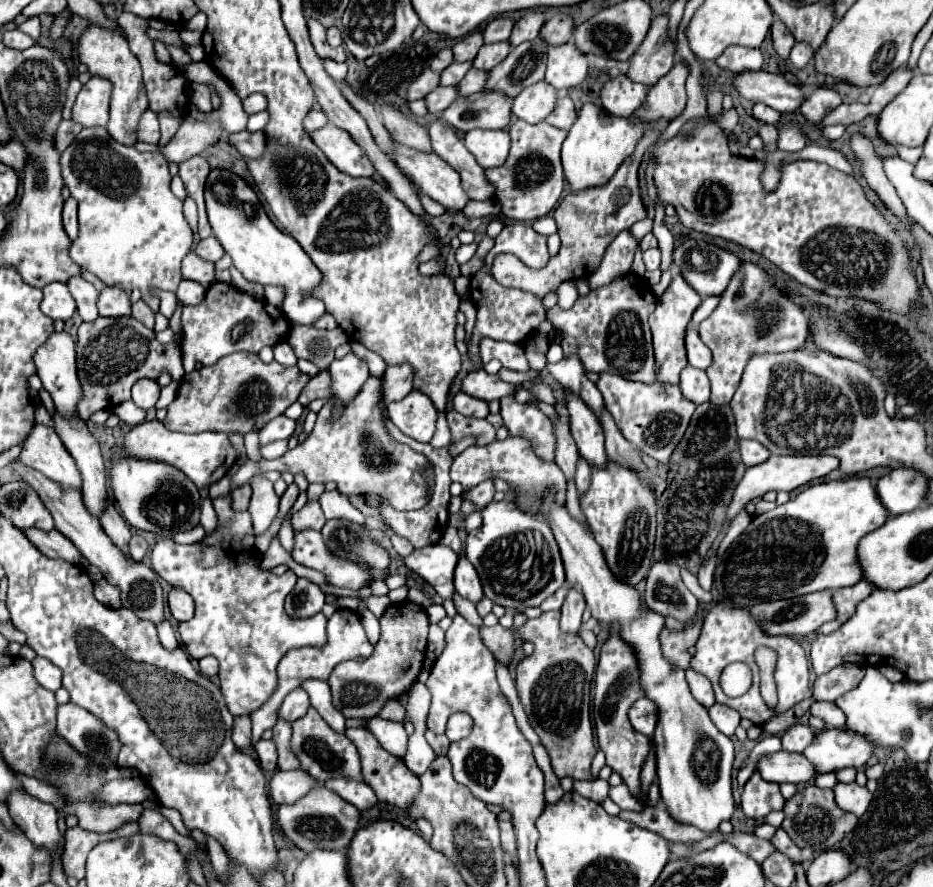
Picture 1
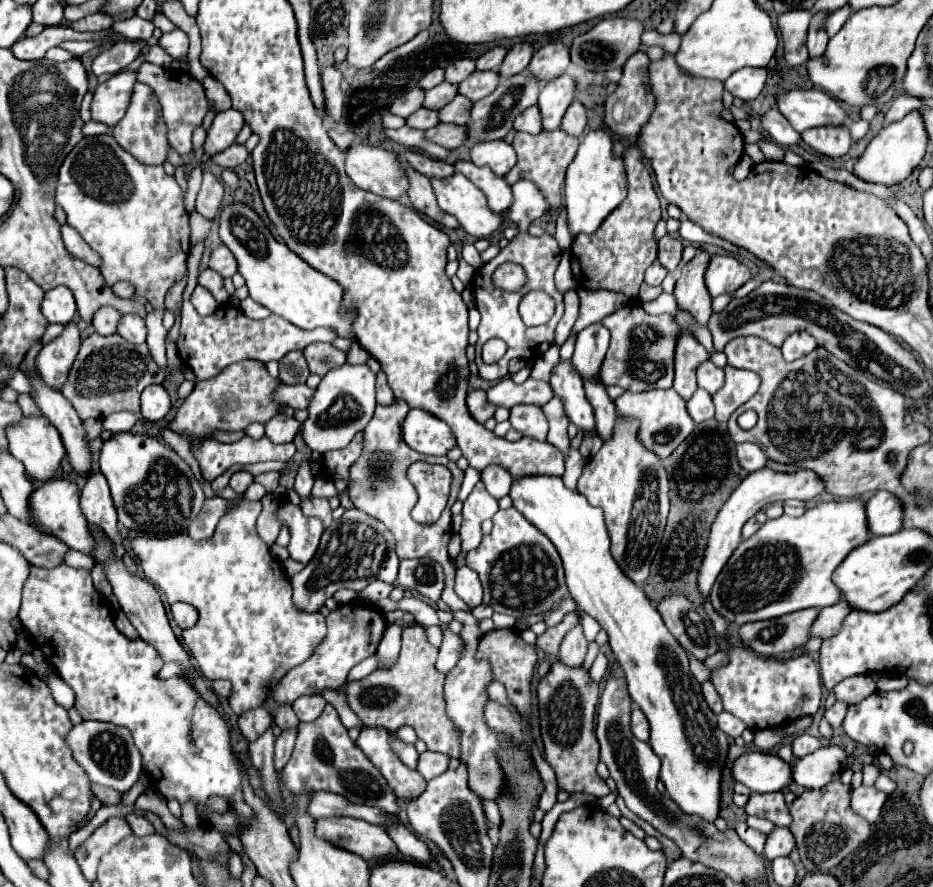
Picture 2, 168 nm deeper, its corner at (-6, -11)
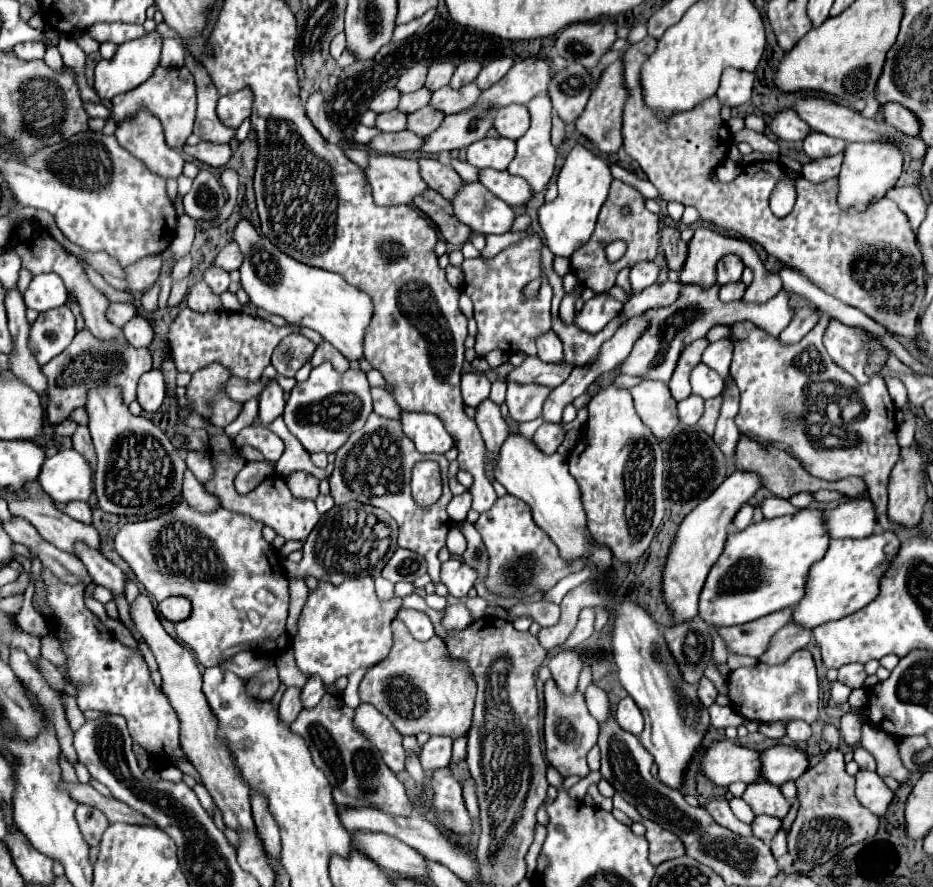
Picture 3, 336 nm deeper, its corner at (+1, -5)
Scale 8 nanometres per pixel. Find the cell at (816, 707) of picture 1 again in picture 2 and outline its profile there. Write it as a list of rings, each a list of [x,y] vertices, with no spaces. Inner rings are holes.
[[[836,702],[832,708],[828,708],[826,712],[824,712],[824,718],[830,722],[830,726],[836,730],[836,728],[840,728],[842,726],[842,720],[844,720],[844,714],[846,714],[846,704],[842,704],[842,702]]]

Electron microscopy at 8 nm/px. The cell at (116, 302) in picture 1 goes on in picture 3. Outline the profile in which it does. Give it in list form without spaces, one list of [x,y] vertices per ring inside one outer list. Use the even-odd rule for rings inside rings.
[[[135,316],[133,320],[129,320],[129,324],[123,326],[123,332],[127,342],[133,344],[135,348],[147,348],[155,338],[153,326],[147,322],[147,318],[141,318],[141,316]]]

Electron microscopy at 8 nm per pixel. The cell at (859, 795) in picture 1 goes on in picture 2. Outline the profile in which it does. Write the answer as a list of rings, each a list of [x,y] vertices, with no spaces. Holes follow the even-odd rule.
[[[860,786],[856,790],[850,792],[850,808],[866,818],[870,824],[876,822],[876,818],[880,816],[880,810],[886,802],[886,794],[884,792],[878,792],[874,786]]]

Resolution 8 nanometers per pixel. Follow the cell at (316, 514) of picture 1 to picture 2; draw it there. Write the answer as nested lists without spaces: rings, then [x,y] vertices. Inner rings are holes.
[[[308,498],[308,500],[302,500],[302,514],[320,518],[324,528],[328,528],[330,522],[332,522],[332,508],[328,504],[328,498]]]

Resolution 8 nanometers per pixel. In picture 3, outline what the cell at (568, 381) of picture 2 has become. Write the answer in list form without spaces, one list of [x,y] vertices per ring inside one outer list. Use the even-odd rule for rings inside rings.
[[[549,330],[545,334],[541,334],[537,338],[537,356],[545,362],[557,362],[557,360],[563,360],[563,352],[561,352],[561,340],[559,336]]]

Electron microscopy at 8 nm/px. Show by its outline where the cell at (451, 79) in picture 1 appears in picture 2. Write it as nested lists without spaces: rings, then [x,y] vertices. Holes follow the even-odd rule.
[[[442,82],[440,86],[428,90],[428,98],[424,100],[426,108],[444,108],[454,96],[458,94],[458,84],[450,84],[450,82]]]

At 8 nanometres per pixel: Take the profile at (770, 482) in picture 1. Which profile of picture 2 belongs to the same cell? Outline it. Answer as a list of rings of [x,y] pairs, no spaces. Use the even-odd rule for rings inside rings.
[[[764,468],[764,470],[758,470],[758,472],[752,472],[748,474],[742,484],[732,492],[732,496],[728,498],[728,502],[722,506],[720,514],[716,516],[716,522],[712,526],[712,534],[708,536],[708,546],[706,546],[706,552],[704,552],[704,562],[700,566],[700,574],[698,574],[698,586],[700,586],[700,592],[704,596],[708,596],[716,576],[720,574],[720,570],[724,568],[724,564],[728,562],[728,558],[732,556],[732,552],[736,550],[736,546],[740,544],[740,532],[742,532],[742,526],[760,510],[764,508],[766,504],[772,504],[772,502],[784,502],[784,500],[790,500],[790,498],[796,498],[796,500],[810,500],[814,496],[818,496],[820,492],[824,492],[826,488],[826,482],[822,476],[814,474],[812,470],[798,470],[798,472],[776,472],[776,470],[770,470],[770,468]]]

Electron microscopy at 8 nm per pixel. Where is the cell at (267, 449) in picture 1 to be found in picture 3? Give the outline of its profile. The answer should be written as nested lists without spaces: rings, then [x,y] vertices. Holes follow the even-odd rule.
[[[247,426],[243,428],[237,436],[235,436],[235,446],[243,448],[243,446],[253,446],[257,448],[265,460],[269,462],[277,462],[285,450],[283,440],[273,434],[271,430],[267,430],[265,426]]]

